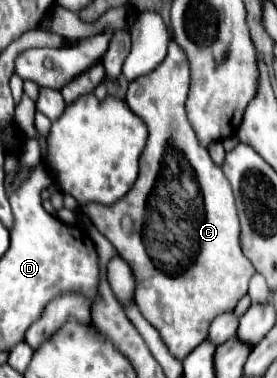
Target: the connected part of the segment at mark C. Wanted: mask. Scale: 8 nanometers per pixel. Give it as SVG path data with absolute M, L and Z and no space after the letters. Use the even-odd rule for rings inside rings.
M170 42L168 54L160 66L156 66L150 74L132 80L126 94L130 108L144 118L150 132L144 154L140 156L140 176L134 188L112 206L88 204L81 209L90 216L98 232L102 232L114 244L118 254L124 256L138 272L136 304L142 316L160 332L162 340L176 358L186 358L200 342L206 340L210 322L236 306L236 302L248 292L250 278L256 274L256 268L248 262L238 244L240 224L232 188L228 186L220 166L210 158L208 150L200 146L188 122L184 108L188 86L188 58L176 42Z

